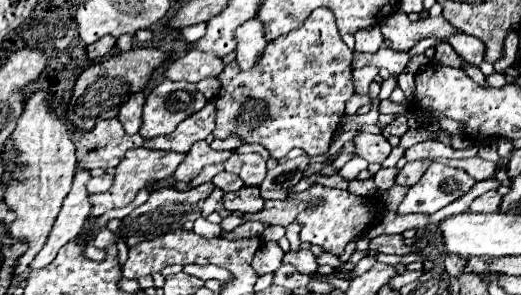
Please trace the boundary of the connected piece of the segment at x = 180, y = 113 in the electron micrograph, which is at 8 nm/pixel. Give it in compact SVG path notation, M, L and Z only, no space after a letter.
M163 80L147 96L143 108L143 124L139 134L143 138L155 138L171 134L179 122L199 112L207 104L207 98L197 90L195 84L177 80Z

